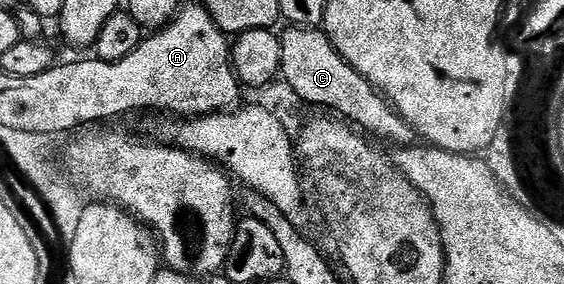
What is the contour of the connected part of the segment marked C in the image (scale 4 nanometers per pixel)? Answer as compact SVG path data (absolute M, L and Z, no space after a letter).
M286 28L286 31L281 31L280 37L280 78L290 85L291 92L300 101L307 102L310 106L323 106L326 109L323 111L333 112L339 119L353 124L367 135L375 134L386 142L394 142L395 147L409 146L415 141L416 135L412 127L396 113L379 90L368 84L368 80L364 80L364 76L360 76L356 68L352 68L352 64L348 64L348 60L344 60L340 52L336 52L325 29Z

